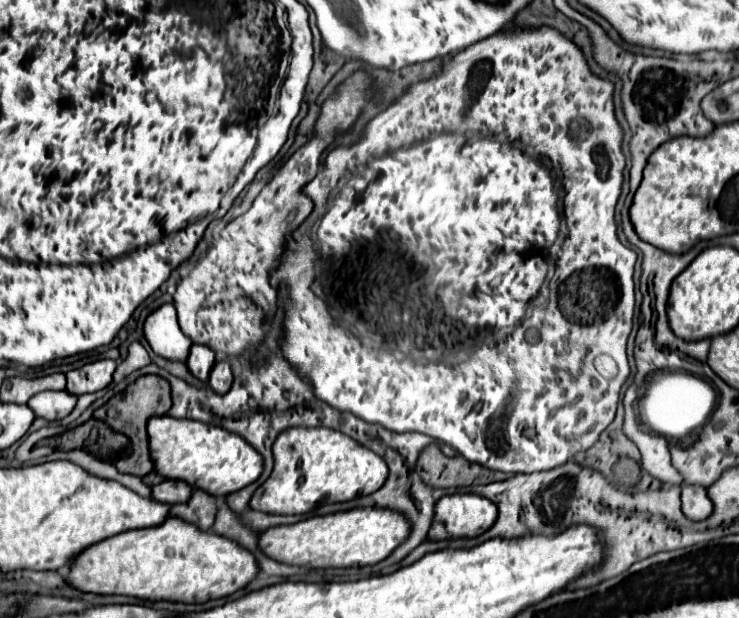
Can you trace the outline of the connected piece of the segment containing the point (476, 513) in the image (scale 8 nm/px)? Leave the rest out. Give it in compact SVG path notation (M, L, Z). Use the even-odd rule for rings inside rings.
M442 496L436 504L436 516L428 530L428 540L476 538L494 524L496 516L496 506L482 496Z

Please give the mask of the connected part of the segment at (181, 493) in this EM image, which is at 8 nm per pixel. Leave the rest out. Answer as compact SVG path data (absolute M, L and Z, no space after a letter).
M164 480L152 488L152 498L162 504L182 504L190 498L192 488L182 480Z

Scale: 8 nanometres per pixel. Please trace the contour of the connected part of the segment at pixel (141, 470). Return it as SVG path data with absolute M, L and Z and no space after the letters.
M140 376L136 378L126 390L124 390L124 398L122 394L112 398L108 402L108 406L100 408L94 416L104 420L114 432L122 432L130 438L132 442L132 454L128 458L116 460L114 466L118 468L118 472L122 474L134 474L134 476L146 476L148 472L154 470L154 464L150 460L150 452L148 452L148 434L146 434L146 422L152 416L164 416L168 412L168 408L172 406L172 398L170 398L170 386L164 378L160 376Z

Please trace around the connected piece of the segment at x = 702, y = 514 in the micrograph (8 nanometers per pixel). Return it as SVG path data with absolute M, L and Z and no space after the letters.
M682 486L682 512L690 516L690 520L706 520L712 514L712 500L702 486Z

